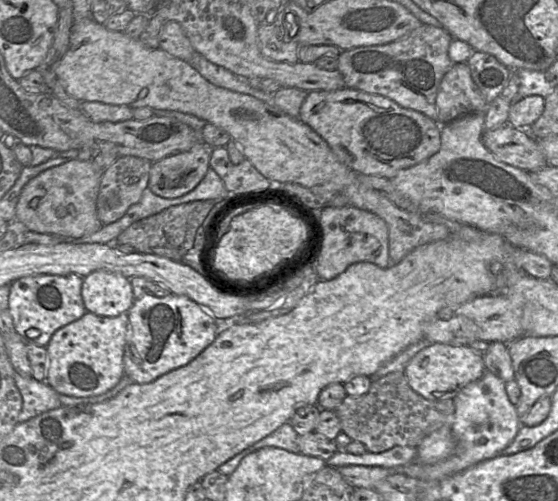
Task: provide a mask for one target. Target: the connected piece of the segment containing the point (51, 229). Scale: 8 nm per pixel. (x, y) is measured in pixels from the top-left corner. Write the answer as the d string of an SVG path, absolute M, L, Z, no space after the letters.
M73 159L41 172L21 191L16 220L43 234L81 238L98 231L103 225L97 217L96 198L103 171L92 160Z

